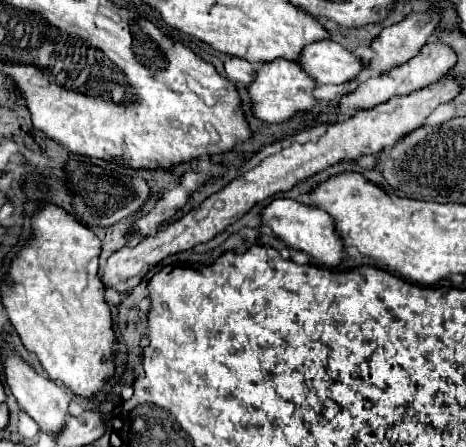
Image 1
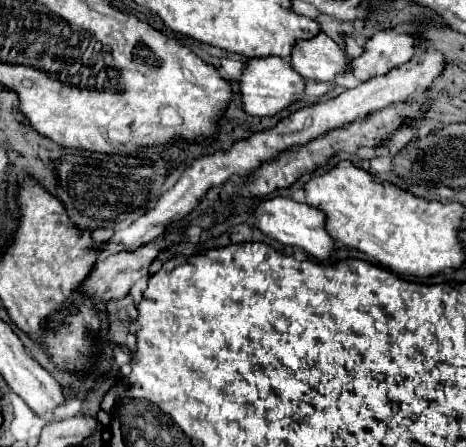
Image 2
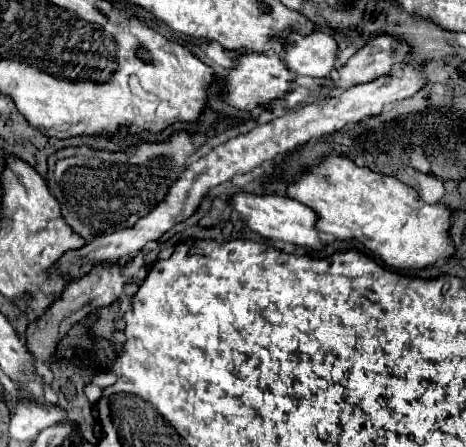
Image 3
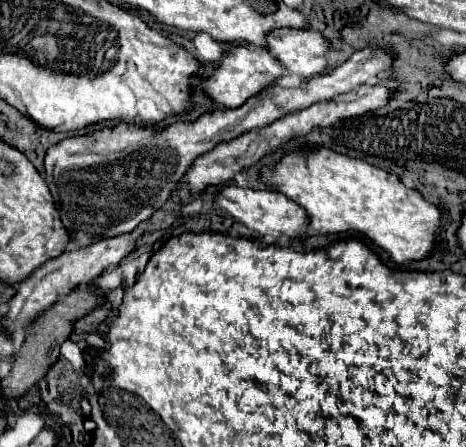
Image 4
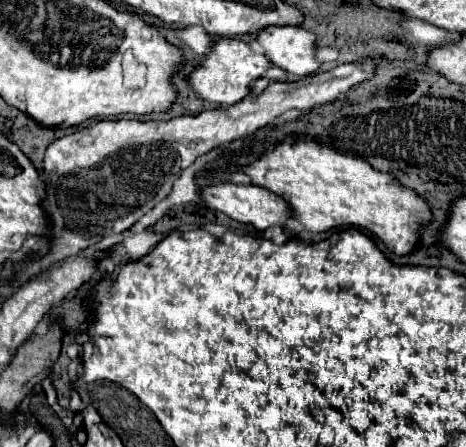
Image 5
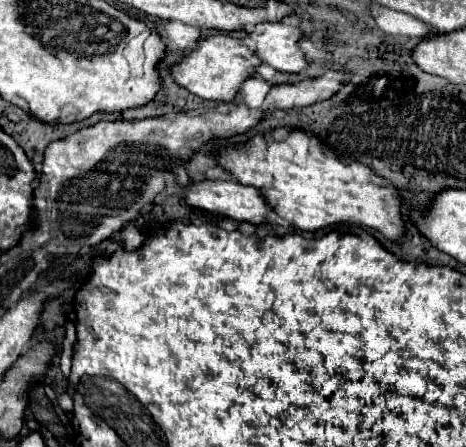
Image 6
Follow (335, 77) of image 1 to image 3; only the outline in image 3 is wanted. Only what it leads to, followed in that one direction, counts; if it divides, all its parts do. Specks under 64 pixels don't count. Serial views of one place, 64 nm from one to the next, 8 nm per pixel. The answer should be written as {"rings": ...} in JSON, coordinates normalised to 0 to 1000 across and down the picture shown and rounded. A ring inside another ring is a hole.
{"rings":[[[674,67],[657,81],[622,72],[601,125],[605,139],[639,170],[704,174],[721,139],[721,107],[721,89],[700,72]]]}

